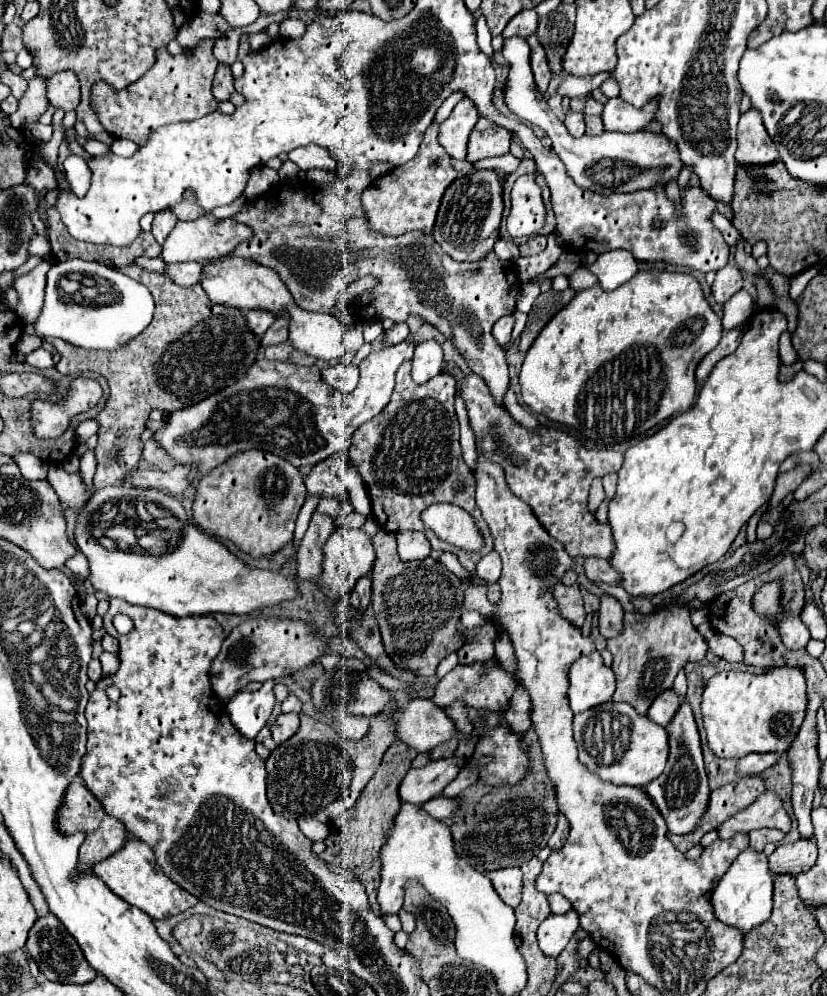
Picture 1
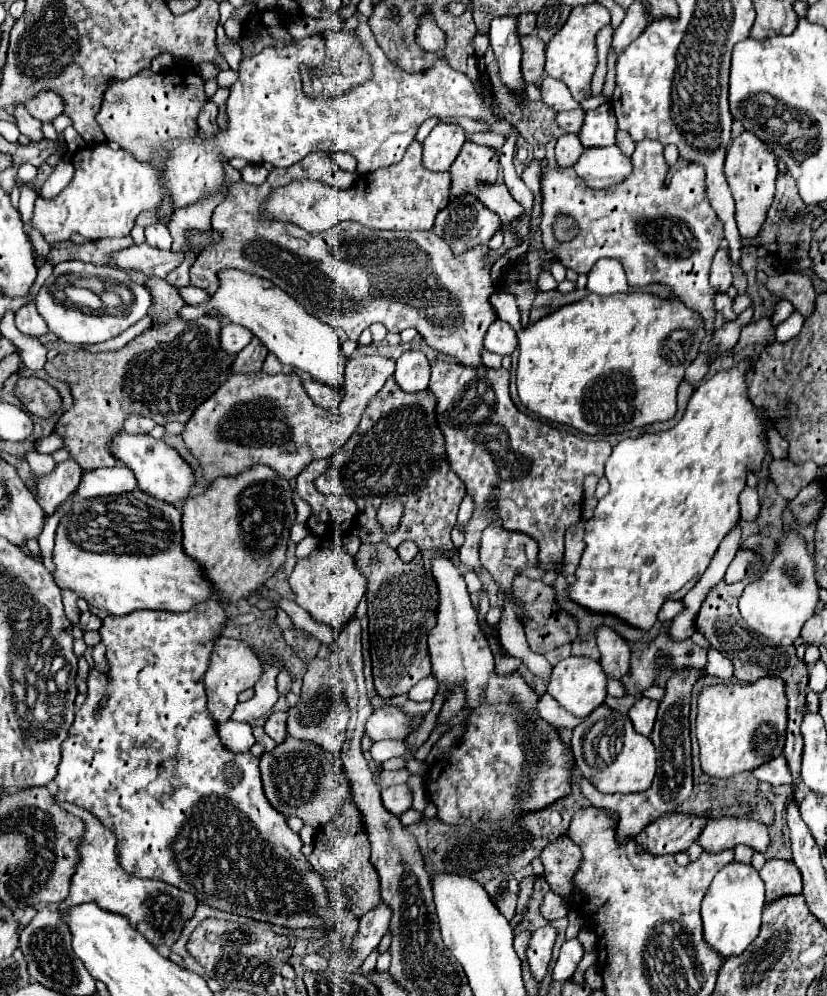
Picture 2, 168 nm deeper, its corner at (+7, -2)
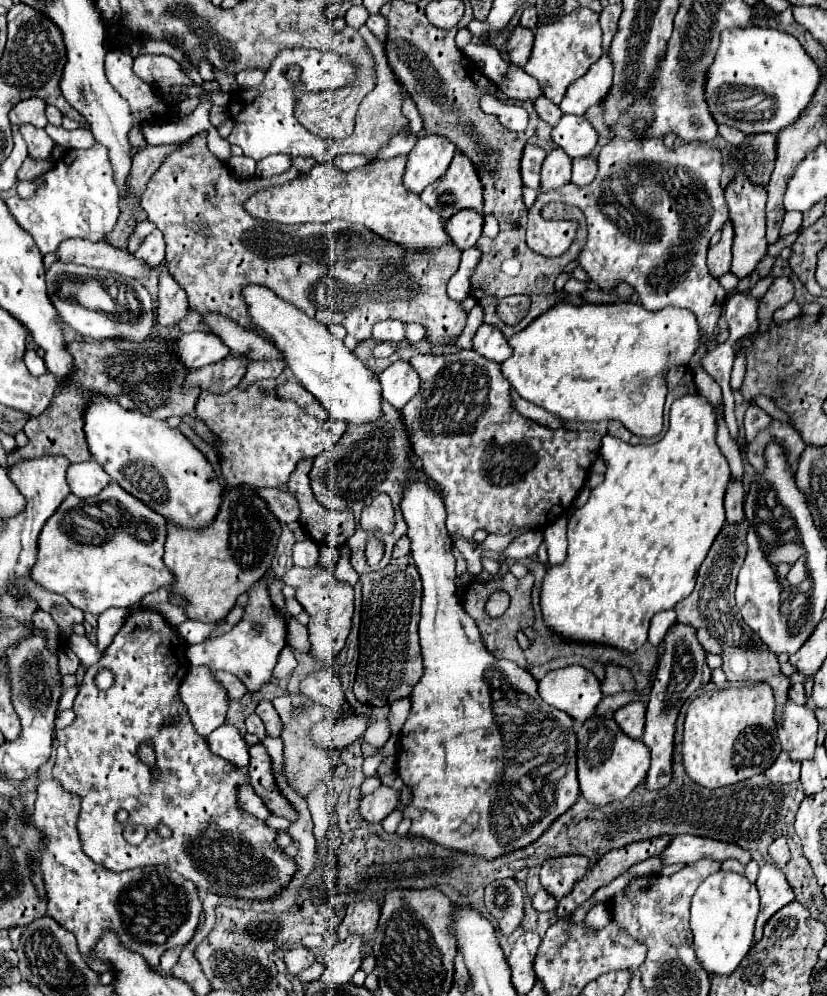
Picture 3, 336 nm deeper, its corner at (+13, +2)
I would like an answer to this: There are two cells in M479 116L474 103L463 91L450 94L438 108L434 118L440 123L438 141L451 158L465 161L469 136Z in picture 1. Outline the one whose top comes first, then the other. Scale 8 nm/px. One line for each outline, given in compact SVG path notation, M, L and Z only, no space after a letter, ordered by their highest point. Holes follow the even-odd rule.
M455 91L446 100L444 100L444 103L438 108L438 111L436 112L434 121L438 123L445 122L446 118L450 116L452 113L452 109L458 102L462 101L462 99L465 97L465 93L463 91Z
M464 97L454 106L445 122L440 123L438 141L451 158L465 161L469 136L479 116L474 103L470 98Z

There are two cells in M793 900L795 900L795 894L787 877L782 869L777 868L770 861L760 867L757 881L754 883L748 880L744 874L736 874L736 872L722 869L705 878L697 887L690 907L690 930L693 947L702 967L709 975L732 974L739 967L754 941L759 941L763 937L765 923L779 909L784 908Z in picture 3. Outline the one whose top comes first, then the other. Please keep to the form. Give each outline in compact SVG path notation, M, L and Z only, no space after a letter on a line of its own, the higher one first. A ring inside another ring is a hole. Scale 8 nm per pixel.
M770 861L760 867L757 881L754 883L760 895L760 910L755 921L754 941L759 941L763 937L765 923L779 909L793 902L795 894L782 869L777 868Z
M720 869L697 887L690 907L690 930L695 955L709 975L730 975L739 967L754 944L759 910L757 885L744 874Z

